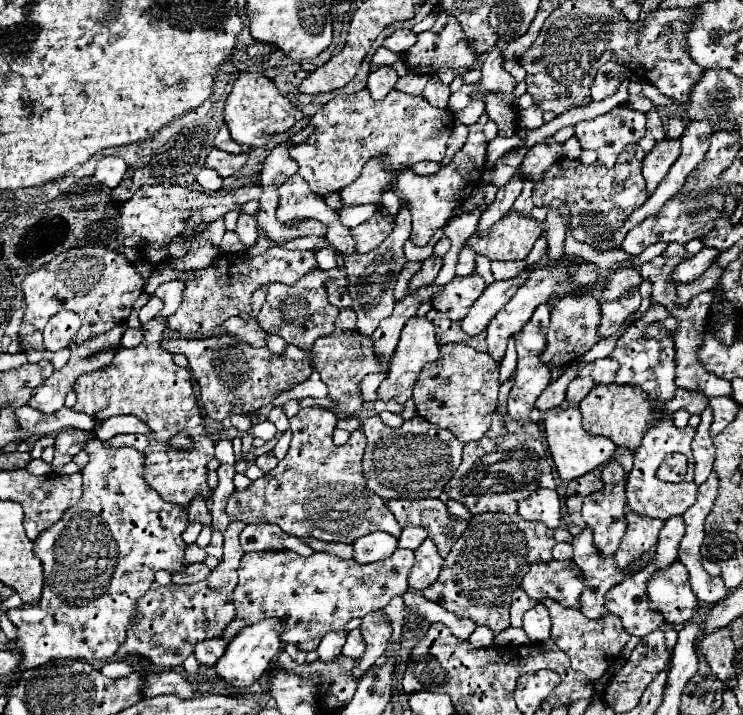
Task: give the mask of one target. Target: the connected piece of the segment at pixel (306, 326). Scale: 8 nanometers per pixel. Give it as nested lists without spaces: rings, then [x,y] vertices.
[[[320,269],[320,271],[310,271],[306,277],[302,277],[292,287],[272,283],[268,287],[266,303],[262,305],[256,321],[268,333],[280,335],[286,343],[296,345],[300,349],[310,349],[316,339],[320,339],[322,335],[330,335],[336,329],[334,321],[336,321],[336,317],[340,313],[338,307],[330,305],[324,281],[326,281],[326,271]]]

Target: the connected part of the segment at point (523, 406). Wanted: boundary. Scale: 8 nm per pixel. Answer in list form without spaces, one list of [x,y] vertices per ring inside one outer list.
[[[542,305],[542,307],[538,307],[538,311],[534,311],[530,323],[526,323],[526,327],[522,331],[518,331],[518,335],[514,335],[516,351],[518,351],[518,365],[514,371],[514,385],[508,395],[508,415],[512,419],[528,417],[528,413],[534,407],[534,401],[550,383],[550,367],[546,367],[538,359],[538,355],[542,355],[542,351],[546,349],[546,333],[542,327],[548,327],[548,321],[550,321],[550,309],[548,309],[548,305]]]

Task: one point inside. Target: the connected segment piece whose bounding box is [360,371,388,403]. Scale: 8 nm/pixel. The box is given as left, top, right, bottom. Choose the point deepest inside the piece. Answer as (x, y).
(369, 386)

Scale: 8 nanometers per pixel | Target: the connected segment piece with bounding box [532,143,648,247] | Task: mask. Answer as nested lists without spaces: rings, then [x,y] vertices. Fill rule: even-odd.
[[[636,143],[624,147],[612,169],[598,161],[592,165],[584,165],[580,163],[580,159],[562,157],[558,163],[554,163],[554,167],[550,167],[550,171],[546,171],[542,183],[534,185],[534,205],[550,205],[554,199],[564,201],[570,207],[572,215],[572,237],[580,243],[596,247],[598,243],[602,243],[602,239],[610,239],[610,235],[614,235],[614,231],[622,227],[622,223],[632,215],[634,209],[646,203],[648,193],[642,177],[642,159],[644,151]]]

